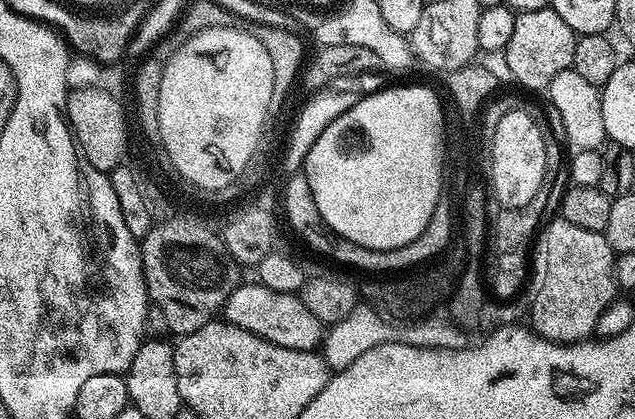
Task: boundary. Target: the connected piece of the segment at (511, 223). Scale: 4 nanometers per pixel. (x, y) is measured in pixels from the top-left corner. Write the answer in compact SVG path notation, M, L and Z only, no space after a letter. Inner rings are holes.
M530 104L525 105L524 110L534 119L536 126L540 126L540 134L544 134L544 184L540 186L540 190L536 190L532 202L524 202L524 206L519 208L503 208L488 228L488 258L490 254L488 288L491 293L494 291L493 295L502 302L512 300L522 291L527 282L528 269L531 267L532 245L536 239L536 233L543 223L542 215L545 214L546 203L550 200L550 187L553 180L561 172L563 175L564 172L564 156L562 160L564 144L556 135L556 128L552 120L552 125L550 125L550 120L546 117L547 109L543 108L538 104ZM554 132L556 137L554 137Z

